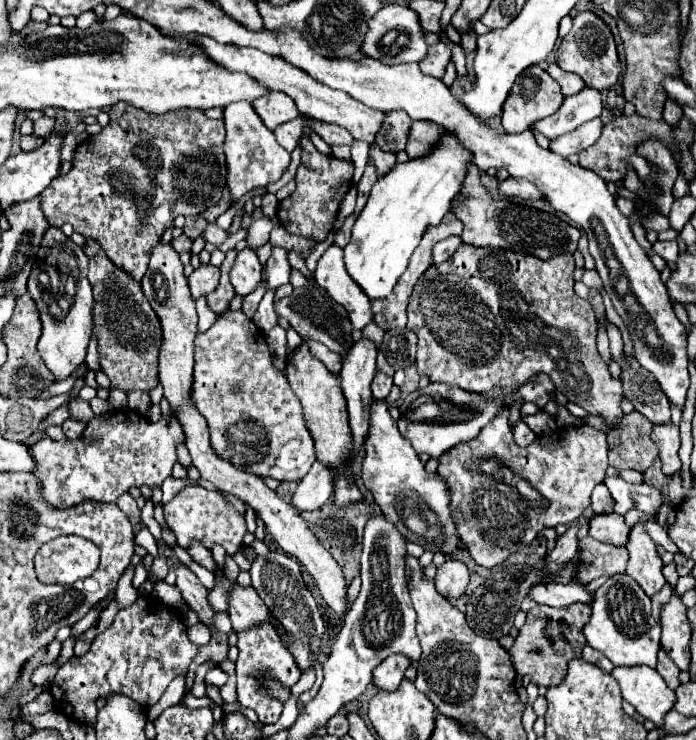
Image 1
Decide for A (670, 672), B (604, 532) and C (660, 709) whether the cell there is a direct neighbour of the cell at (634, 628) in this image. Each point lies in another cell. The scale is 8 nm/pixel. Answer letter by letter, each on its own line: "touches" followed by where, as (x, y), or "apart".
A: touches (657, 657)
B: apart
C: touches (635, 665)

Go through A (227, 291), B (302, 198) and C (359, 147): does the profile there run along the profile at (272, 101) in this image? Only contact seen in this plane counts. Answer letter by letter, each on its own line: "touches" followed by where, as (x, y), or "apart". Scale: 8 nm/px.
A: apart
B: apart
C: apart

